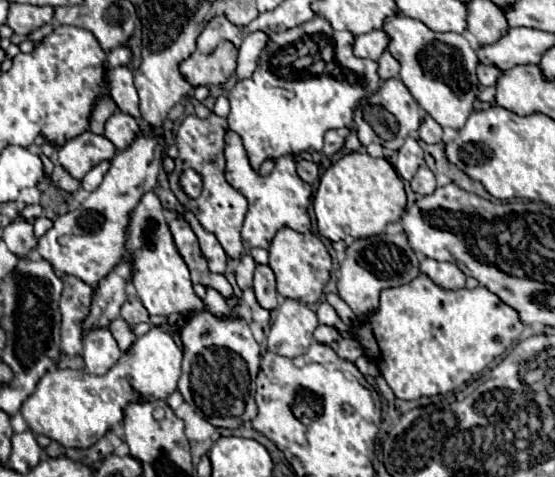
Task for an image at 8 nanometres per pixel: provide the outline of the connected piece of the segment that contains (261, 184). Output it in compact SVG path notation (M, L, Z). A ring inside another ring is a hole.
M227 130L227 134L225 134L225 178L249 202L249 210L247 210L247 216L245 216L245 222L241 228L241 242L243 242L245 250L251 250L255 246L267 248L271 244L275 232L285 226L293 228L297 232L311 230L311 220L307 214L307 206L311 202L311 186L305 184L295 172L295 162L299 158L311 158L311 156L309 154L283 156L281 160L275 162L275 168L269 176L261 176L261 174L253 172L247 156L245 156L241 138L233 130Z

